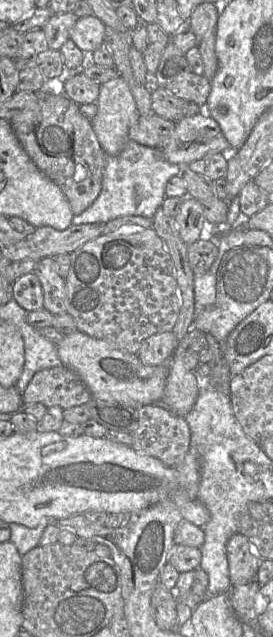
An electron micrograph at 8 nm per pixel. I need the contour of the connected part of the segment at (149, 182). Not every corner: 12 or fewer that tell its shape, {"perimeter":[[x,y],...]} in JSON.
{"perimeter":[[129,140],[72,224],[153,218],[183,166]]}

